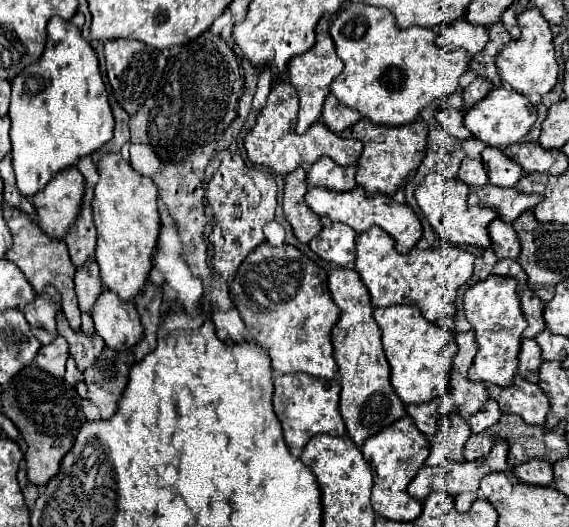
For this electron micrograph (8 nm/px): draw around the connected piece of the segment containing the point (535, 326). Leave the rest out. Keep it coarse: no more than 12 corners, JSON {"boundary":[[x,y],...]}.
{"boundary":[[530,288],[520,294],[520,310],[528,322],[522,334],[534,338],[546,328],[544,302]]}

